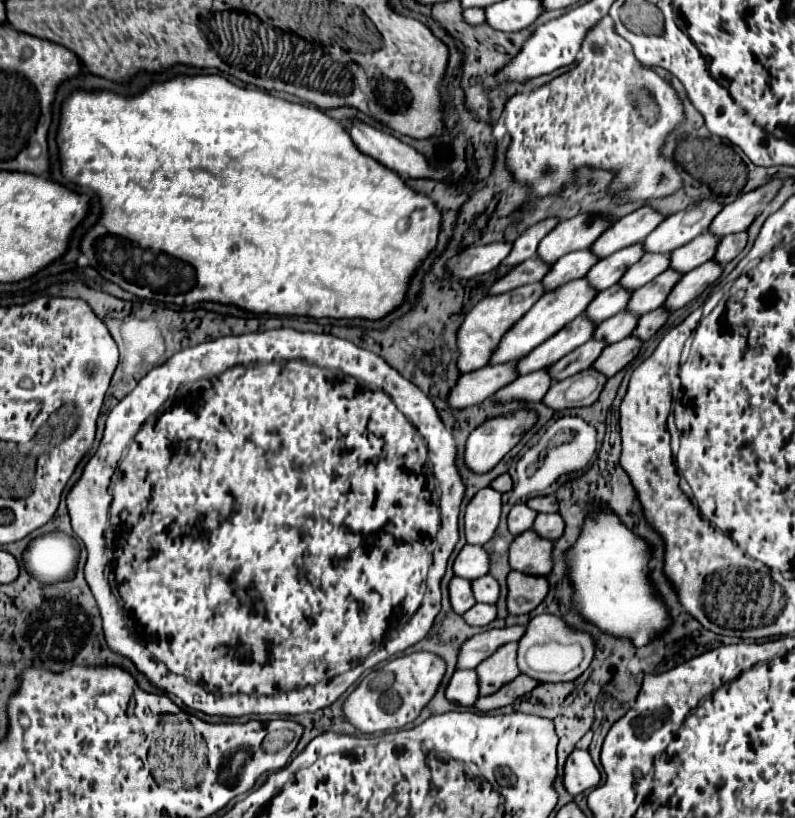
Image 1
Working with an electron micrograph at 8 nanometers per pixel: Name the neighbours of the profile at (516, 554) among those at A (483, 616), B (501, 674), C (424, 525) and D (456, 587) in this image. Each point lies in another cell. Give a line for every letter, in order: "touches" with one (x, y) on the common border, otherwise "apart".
A: apart
B: apart
C: apart
D: apart

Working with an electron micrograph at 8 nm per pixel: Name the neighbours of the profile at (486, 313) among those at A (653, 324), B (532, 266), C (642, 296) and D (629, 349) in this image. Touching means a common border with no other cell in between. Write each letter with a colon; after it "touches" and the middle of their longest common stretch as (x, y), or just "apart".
A: apart
B: touches (514, 288)
C: apart
D: apart

